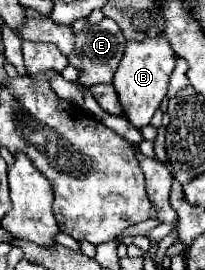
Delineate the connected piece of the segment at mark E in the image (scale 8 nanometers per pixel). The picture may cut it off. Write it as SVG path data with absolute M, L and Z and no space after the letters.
M105 17L97 25L87 25L75 35L75 51L83 61L79 83L85 87L111 83L123 57L123 49L125 37L113 19Z

